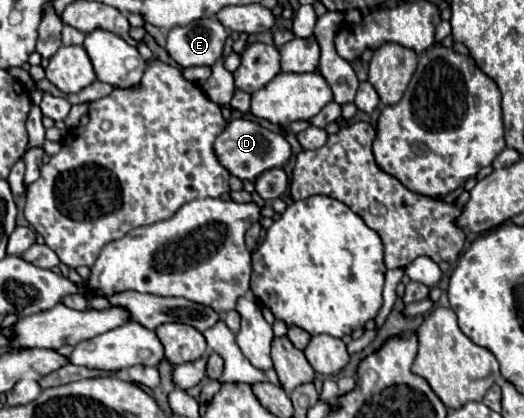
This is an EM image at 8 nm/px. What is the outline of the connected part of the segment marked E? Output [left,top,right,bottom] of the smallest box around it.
[165,18,227,66]

